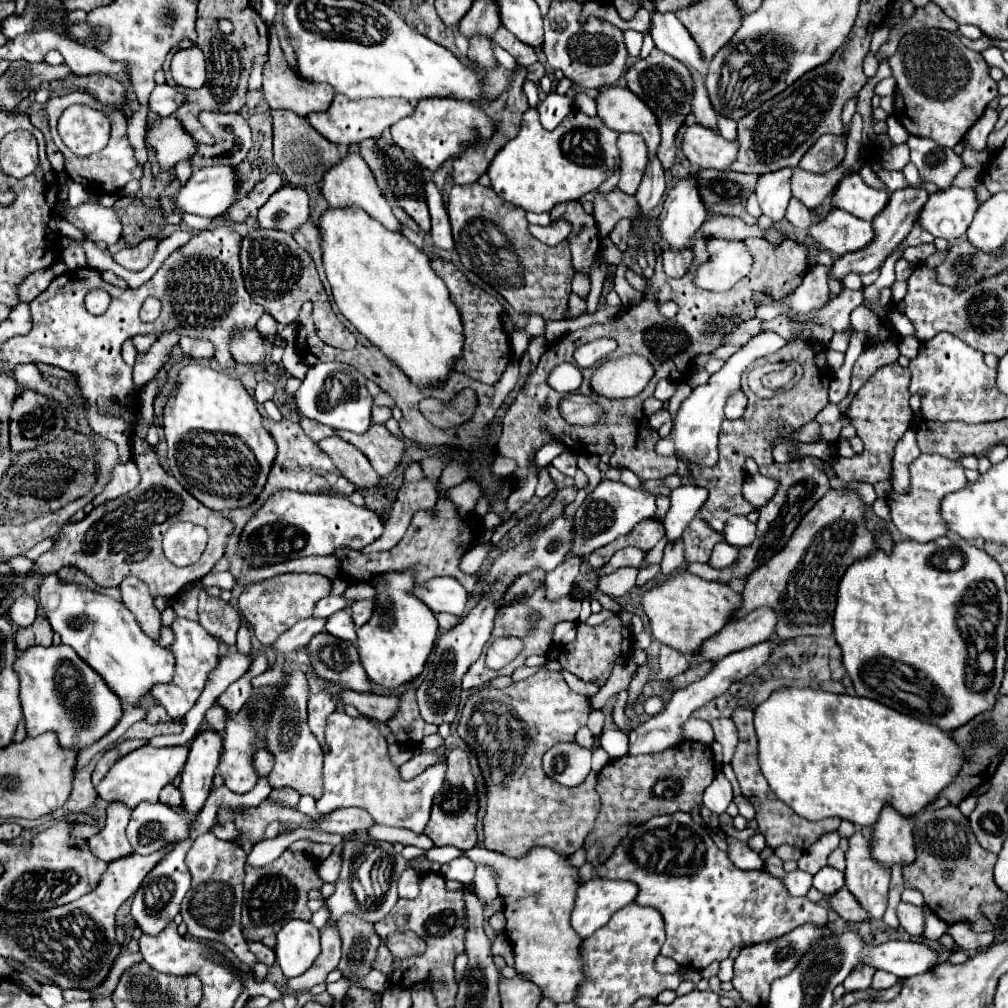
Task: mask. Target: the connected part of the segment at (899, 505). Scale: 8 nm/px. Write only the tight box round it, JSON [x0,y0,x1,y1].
[887,455,967,543]

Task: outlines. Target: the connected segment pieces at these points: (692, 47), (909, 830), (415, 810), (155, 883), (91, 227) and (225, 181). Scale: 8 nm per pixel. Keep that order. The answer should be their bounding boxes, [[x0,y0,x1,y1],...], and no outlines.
[[651,13,707,73],[871,805,915,867],[317,709,445,835],[131,839,193,935],[61,203,121,246],[175,165,237,219]]

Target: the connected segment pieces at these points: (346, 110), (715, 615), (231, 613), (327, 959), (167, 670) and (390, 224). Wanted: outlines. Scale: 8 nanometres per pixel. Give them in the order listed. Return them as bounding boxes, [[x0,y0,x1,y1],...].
[[309,95,415,145],[639,571,741,655],[199,591,241,645],[289,921,341,991],[39,575,175,707],[321,153,403,233]]

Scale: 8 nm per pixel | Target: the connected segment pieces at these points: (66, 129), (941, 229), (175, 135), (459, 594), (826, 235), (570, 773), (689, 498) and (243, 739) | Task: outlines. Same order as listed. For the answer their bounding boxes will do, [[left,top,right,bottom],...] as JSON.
[[59,105,111,155],[919,187,979,241],[145,115,197,173],[411,577,467,615],[809,209,875,257],[543,743,591,787],[665,483,707,541],[219,709,257,793]]

